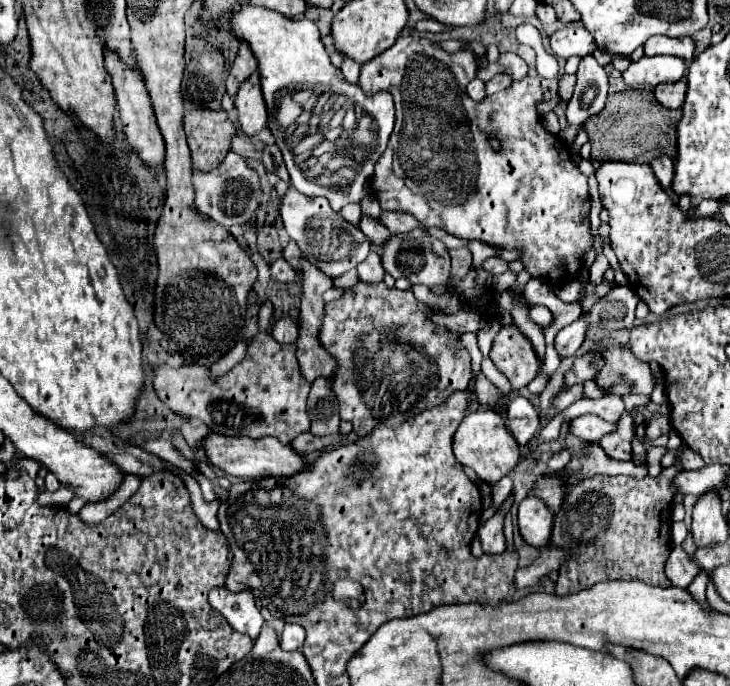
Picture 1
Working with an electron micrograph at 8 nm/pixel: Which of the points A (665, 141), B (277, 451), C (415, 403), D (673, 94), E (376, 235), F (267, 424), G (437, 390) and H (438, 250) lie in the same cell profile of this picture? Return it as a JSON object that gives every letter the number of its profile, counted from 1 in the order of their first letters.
{"A":1,"B":2,"C":3,"D":4,"E":5,"F":6,"G":3,"H":7}

